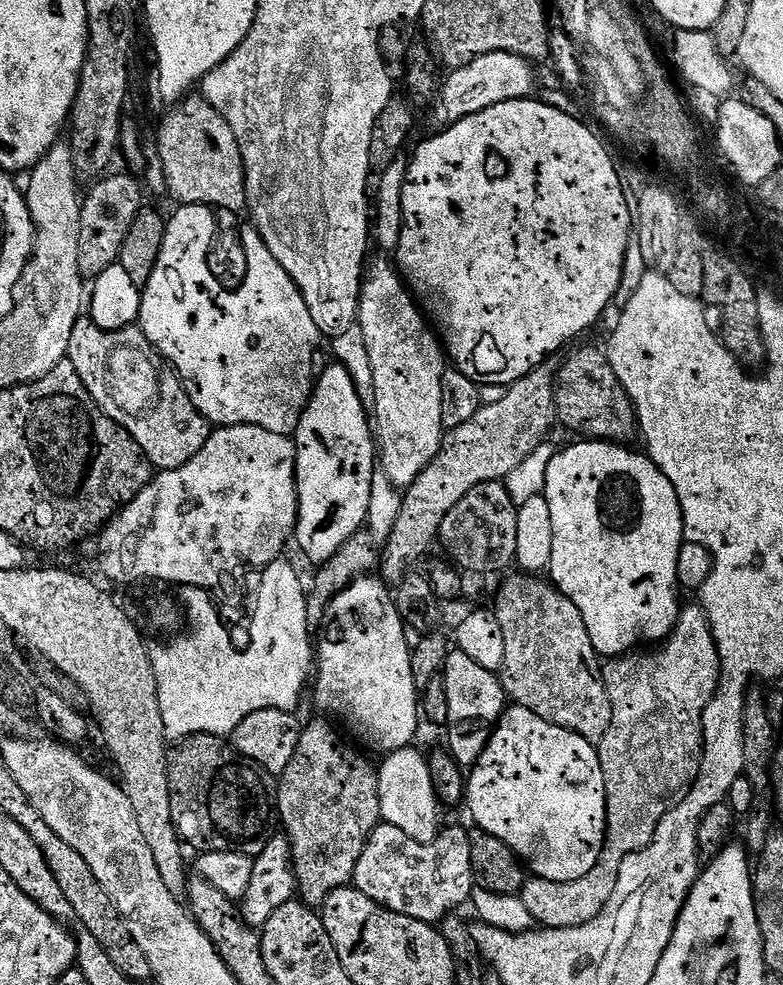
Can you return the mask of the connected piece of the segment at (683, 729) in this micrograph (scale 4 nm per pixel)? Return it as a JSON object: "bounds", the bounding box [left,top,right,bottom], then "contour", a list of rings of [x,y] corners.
{"bounds":[518,602,720,928],"contour":[[[693,602],[689,608],[688,605],[681,607],[680,621],[674,626],[672,635],[659,646],[653,648],[656,648],[653,652],[640,650],[635,654],[617,656],[609,659],[603,665],[602,675],[604,685],[608,688],[608,697],[610,698],[610,706],[612,707],[612,721],[610,722],[610,730],[606,730],[604,737],[598,741],[602,774],[606,778],[606,822],[608,823],[604,827],[602,854],[598,854],[598,862],[594,866],[594,870],[590,870],[590,874],[586,874],[574,882],[550,882],[541,876],[532,876],[525,879],[524,885],[521,886],[518,895],[520,901],[526,905],[526,910],[530,910],[533,921],[537,925],[545,928],[573,928],[574,926],[586,926],[586,922],[594,922],[594,918],[598,918],[598,914],[602,914],[606,902],[610,902],[610,894],[614,894],[614,886],[618,886],[618,870],[622,870],[622,862],[626,862],[626,858],[630,858],[630,854],[634,854],[646,846],[650,846],[650,842],[654,838],[654,830],[658,830],[658,822],[662,822],[662,818],[668,813],[668,809],[673,804],[682,802],[686,798],[686,794],[692,789],[693,782],[698,778],[700,767],[702,766],[702,754],[704,753],[704,727],[702,726],[702,718],[704,717],[706,706],[712,701],[712,696],[716,692],[716,687],[720,681],[718,650],[712,637],[708,616],[704,613],[703,607],[696,602]]]}

